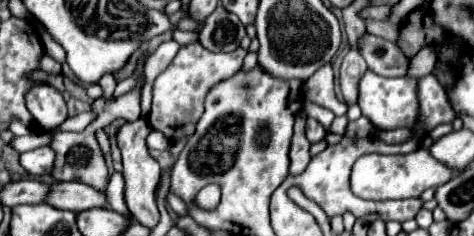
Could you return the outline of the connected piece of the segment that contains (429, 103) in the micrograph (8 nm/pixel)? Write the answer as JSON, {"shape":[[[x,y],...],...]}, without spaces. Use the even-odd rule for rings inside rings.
{"shape":[[[426,75],[418,79],[418,97],[420,97],[420,123],[414,131],[430,131],[438,123],[452,123],[456,119],[456,111],[448,101],[444,87],[438,83],[434,75]]]}

